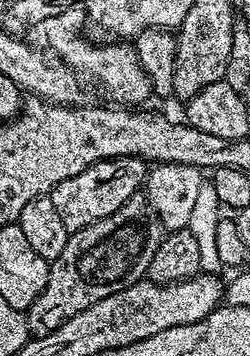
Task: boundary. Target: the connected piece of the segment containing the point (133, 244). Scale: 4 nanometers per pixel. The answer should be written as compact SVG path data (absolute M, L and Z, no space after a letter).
M144 193L132 195L124 205L115 209L115 213L111 213L111 217L103 217L72 232L67 245L63 245L63 253L49 264L43 293L39 293L29 307L30 332L34 336L51 333L59 329L63 321L75 317L75 313L83 313L87 305L95 305L95 301L103 301L103 297L111 297L111 293L119 293L119 289L142 282L148 276L151 261L166 234Z

